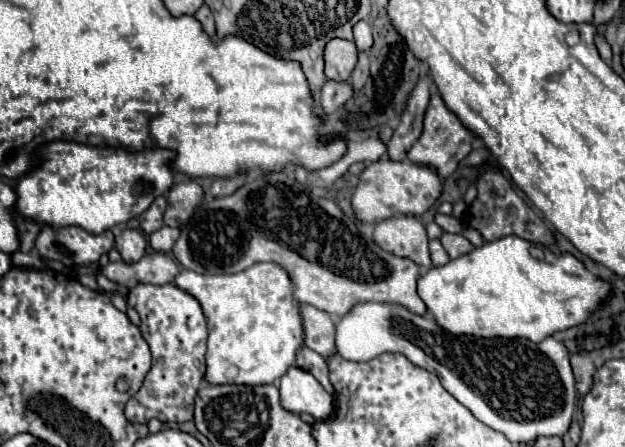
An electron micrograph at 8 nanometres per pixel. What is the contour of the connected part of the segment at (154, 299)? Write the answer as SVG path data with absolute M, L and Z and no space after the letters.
M139 284L127 294L127 304L141 316L141 334L151 348L153 366L139 392L127 402L125 416L133 424L147 424L151 418L163 424L193 420L193 398L205 374L207 324L199 302L173 284Z

